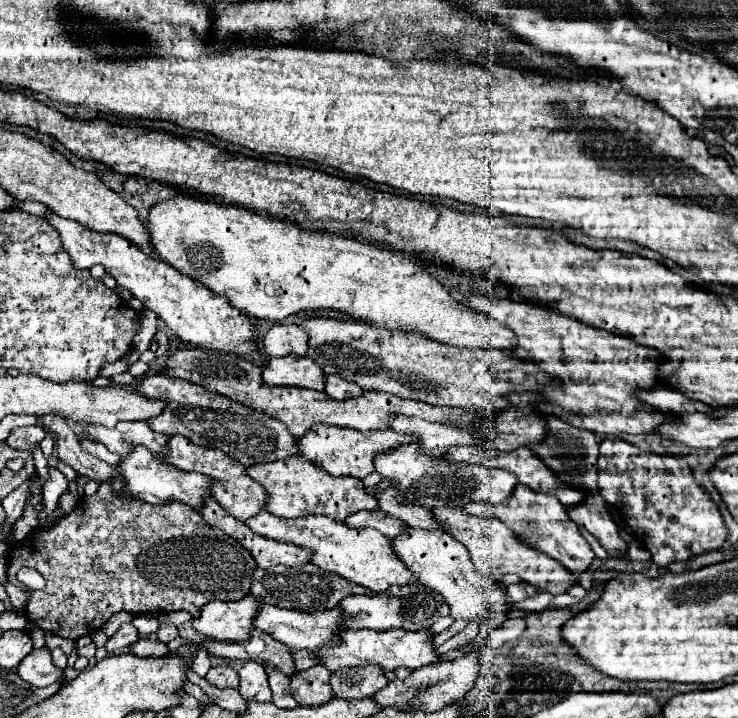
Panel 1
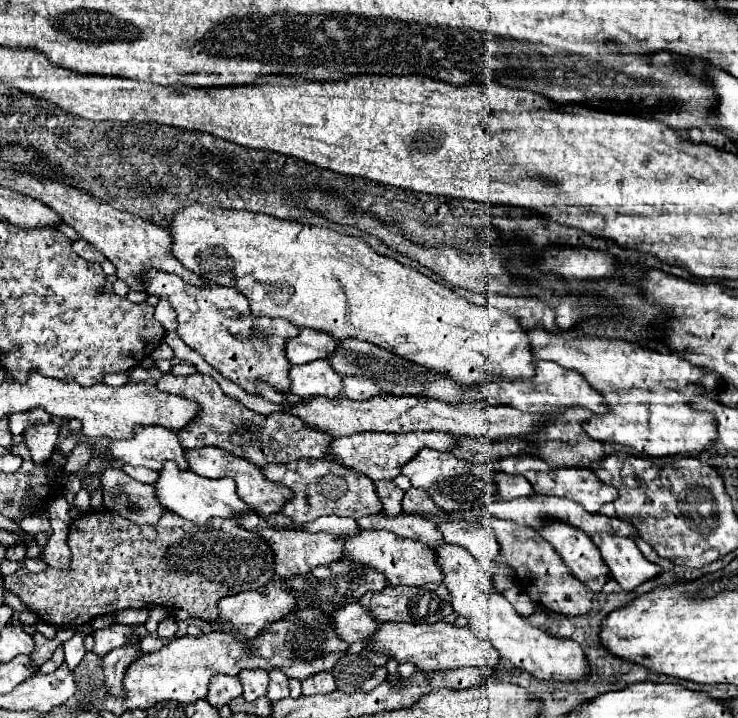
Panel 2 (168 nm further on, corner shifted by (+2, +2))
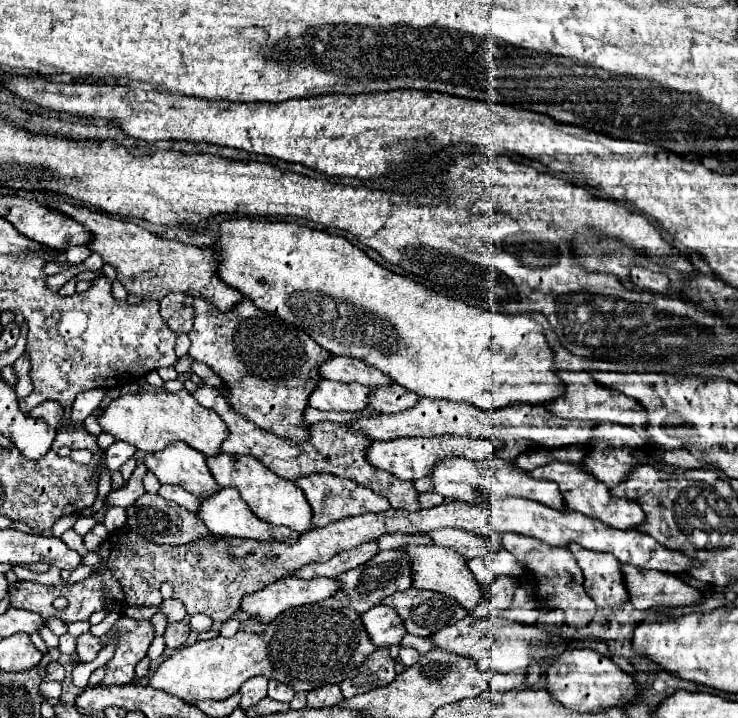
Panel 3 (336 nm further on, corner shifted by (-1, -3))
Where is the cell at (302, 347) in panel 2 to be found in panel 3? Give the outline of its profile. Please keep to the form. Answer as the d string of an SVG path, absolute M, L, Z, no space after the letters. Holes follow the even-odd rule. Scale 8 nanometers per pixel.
M332 357L320 365L320 373L326 379L340 381L340 383L360 383L366 387L384 387L392 385L392 379L378 371L376 367L368 367L360 359L352 357Z

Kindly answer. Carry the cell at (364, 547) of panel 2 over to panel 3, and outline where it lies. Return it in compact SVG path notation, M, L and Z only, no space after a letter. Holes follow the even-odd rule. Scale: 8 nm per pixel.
M430 545L430 547L404 547L404 551L406 551L406 553L410 555L410 559L412 559L414 587L444 593L444 595L456 599L468 613L472 613L472 609L474 609L474 607L478 605L478 601L482 599L482 585L480 585L480 581L474 577L474 573L470 571L466 559L460 557L460 553L456 553L456 551L452 551L452 549L438 547L438 545Z

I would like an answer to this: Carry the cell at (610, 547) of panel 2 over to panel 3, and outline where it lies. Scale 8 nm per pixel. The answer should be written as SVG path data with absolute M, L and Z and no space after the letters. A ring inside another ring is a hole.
M630 565L622 567L626 585L630 591L630 603L636 609L652 607L678 607L696 605L702 599L702 591L684 583L680 577L660 571L642 571Z

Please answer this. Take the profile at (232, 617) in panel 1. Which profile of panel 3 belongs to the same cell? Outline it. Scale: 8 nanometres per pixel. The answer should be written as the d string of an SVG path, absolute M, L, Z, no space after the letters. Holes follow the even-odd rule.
M286 577L280 579L248 597L242 599L242 611L250 617L258 617L262 623L270 623L278 613L298 607L316 603L322 599L332 597L340 589L338 579L300 579L300 577Z

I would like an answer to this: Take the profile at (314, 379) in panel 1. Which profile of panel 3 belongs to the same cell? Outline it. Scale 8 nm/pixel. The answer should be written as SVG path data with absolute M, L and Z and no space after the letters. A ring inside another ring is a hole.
M322 379L310 395L310 407L320 411L360 411L368 407L370 389L356 383Z

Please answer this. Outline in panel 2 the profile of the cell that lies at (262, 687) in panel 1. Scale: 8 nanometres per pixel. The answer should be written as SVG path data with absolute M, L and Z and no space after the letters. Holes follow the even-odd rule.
M253 668L253 670L245 670L245 672L239 672L239 678L241 678L241 684L243 684L243 698L247 702L253 702L261 696L267 694L267 688L269 688L269 676L265 670L259 670L259 668Z

